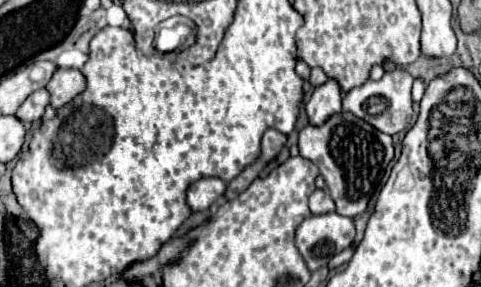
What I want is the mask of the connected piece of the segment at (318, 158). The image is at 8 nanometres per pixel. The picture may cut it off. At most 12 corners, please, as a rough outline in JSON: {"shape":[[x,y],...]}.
{"shape":[[353,114],[299,134],[341,216],[363,214],[391,136]]}

